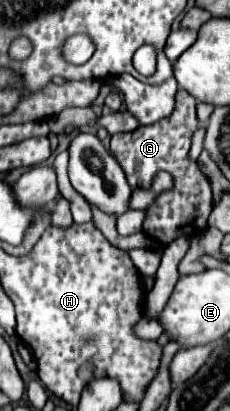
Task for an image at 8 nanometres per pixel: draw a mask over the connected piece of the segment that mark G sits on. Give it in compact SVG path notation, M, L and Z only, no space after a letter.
M177 92L177 106L171 116L151 124L151 126L139 126L133 132L123 132L111 136L111 152L125 170L127 182L137 188L149 188L153 184L153 178L157 172L165 170L173 176L173 188L159 194L157 202L147 208L147 220L145 220L145 234L151 238L157 238L163 244L173 242L179 236L197 236L207 226L207 218L213 210L213 198L211 198L211 186L209 180L201 174L197 168L197 162L187 158L187 152L191 148L191 138L199 126L197 114L195 114L197 100L185 92Z

